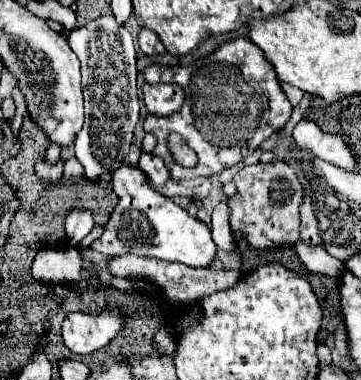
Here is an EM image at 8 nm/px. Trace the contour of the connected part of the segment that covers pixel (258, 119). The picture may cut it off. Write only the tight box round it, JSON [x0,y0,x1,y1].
[145,39,291,181]

